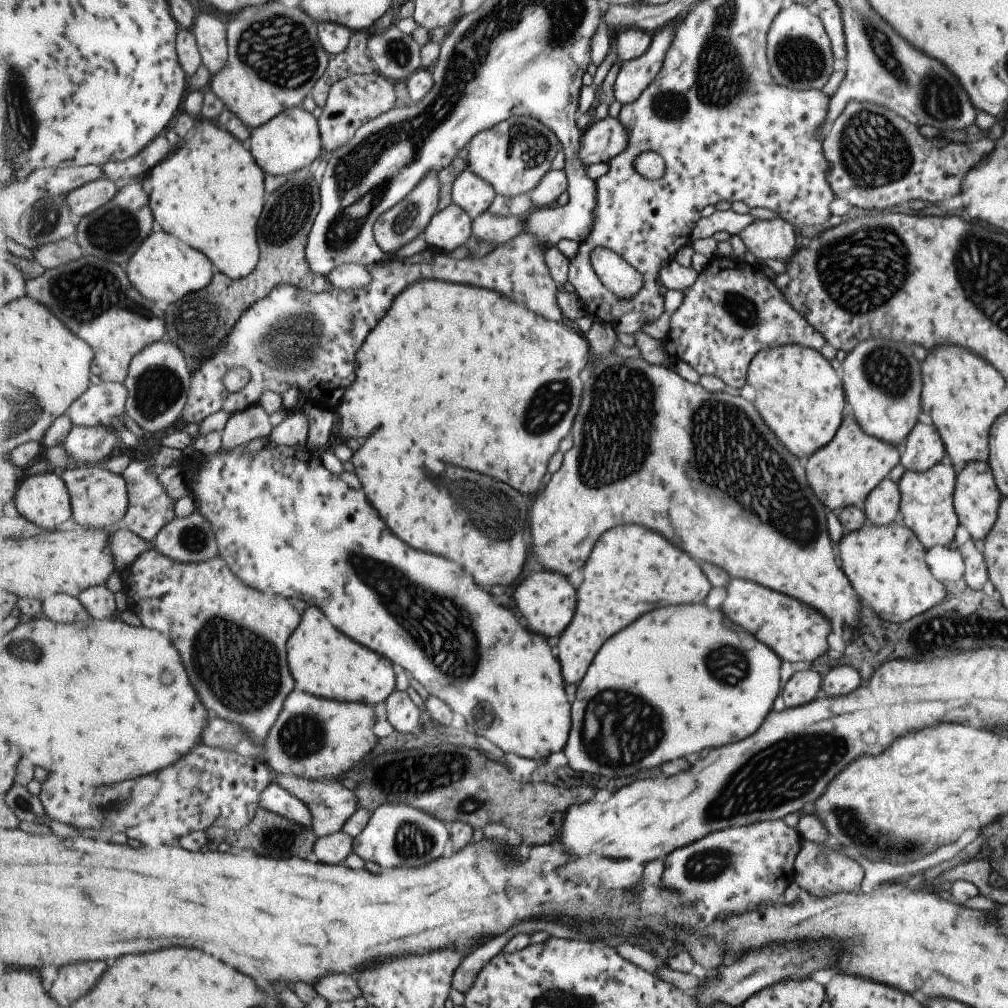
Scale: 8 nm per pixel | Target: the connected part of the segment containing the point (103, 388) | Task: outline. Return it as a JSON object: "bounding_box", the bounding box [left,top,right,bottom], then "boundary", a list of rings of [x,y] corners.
{"bounding_box":[67,380,128,429],"boundary":[[[101,380],[98,385],[89,385],[89,390],[83,393],[71,406],[67,414],[71,417],[74,425],[94,427],[105,425],[113,429],[113,418],[126,414],[126,402],[128,399],[127,388],[123,383],[112,383]]]}

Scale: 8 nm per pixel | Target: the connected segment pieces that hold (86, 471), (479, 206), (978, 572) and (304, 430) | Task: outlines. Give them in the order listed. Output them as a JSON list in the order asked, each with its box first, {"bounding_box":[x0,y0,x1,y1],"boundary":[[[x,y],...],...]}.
[{"bounding_box":[60,464,130,529],"boundary":[[[99,464],[71,466],[61,470],[60,474],[70,489],[73,522],[91,529],[102,529],[125,518],[130,507],[130,496],[127,496],[128,486],[123,475],[115,474]]]},{"bounding_box":[452,168,498,220],"boundary":[[[469,168],[457,177],[452,188],[452,202],[461,206],[473,220],[489,211],[498,195],[491,184]]]},{"bounding_box":[957,538,988,590],"boundary":[[[970,538],[958,546],[957,551],[961,555],[964,564],[962,574],[964,583],[970,589],[981,590],[988,576],[980,546]]]},{"bounding_box":[272,409,310,446],"boundary":[[[295,409],[287,413],[281,422],[272,430],[272,442],[275,445],[299,446],[308,442],[310,426],[307,418]]]}]

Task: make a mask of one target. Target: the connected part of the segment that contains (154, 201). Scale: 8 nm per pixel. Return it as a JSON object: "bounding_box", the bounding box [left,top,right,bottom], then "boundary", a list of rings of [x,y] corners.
{"bounding_box":[149,119,265,280],"boundary":[[[198,119],[197,128],[185,144],[172,156],[162,160],[149,172],[150,207],[154,217],[167,232],[179,236],[182,241],[193,245],[211,256],[213,264],[233,280],[249,276],[258,266],[262,250],[259,248],[257,224],[265,204],[265,176],[253,153],[238,137],[213,121]]]}

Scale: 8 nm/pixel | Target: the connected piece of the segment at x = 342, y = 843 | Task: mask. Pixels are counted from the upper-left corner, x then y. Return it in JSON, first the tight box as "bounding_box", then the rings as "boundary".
{"bounding_box":[313,832,354,864],"boundary":[[[336,832],[324,837],[318,837],[314,846],[313,860],[325,864],[341,864],[354,852],[354,837],[347,832]]]}

